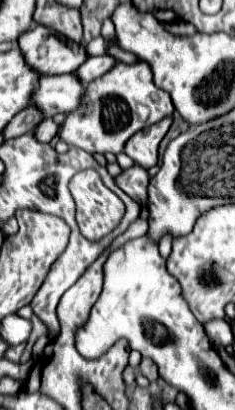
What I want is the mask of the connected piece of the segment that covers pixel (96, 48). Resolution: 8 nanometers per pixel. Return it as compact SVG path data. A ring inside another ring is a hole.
M101 36L95 38L95 40L91 40L91 42L87 44L87 54L89 54L89 58L91 58L91 56L105 54L105 50L107 50L107 42L105 42Z

